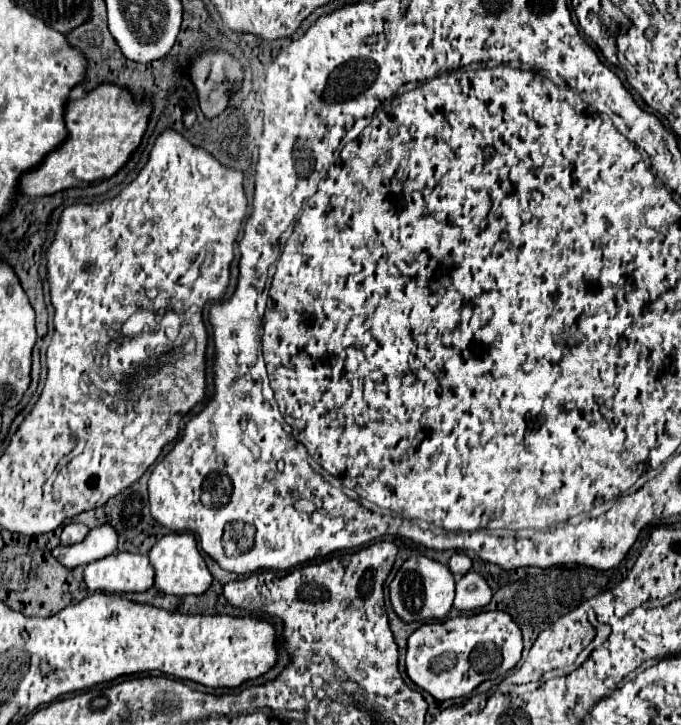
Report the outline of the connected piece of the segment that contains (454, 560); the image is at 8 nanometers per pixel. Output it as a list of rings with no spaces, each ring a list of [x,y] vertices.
[[[454,553],[454,555],[450,557],[448,567],[450,567],[450,571],[452,571],[456,577],[462,577],[462,575],[466,575],[466,573],[470,571],[472,563],[470,563],[470,559],[468,559],[466,553]]]

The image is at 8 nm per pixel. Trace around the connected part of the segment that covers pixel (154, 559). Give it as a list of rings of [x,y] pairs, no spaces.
[[[170,533],[166,537],[162,537],[152,549],[150,549],[150,563],[156,569],[156,579],[154,585],[168,595],[202,595],[210,583],[212,583],[212,575],[198,551],[196,539],[192,533]]]

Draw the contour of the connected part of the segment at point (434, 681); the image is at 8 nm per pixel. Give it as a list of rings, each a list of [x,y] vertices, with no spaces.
[[[484,611],[476,615],[460,615],[456,619],[424,623],[408,637],[408,653],[406,653],[406,673],[414,685],[428,691],[434,699],[456,699],[470,695],[482,681],[504,677],[508,671],[516,667],[522,655],[522,633],[520,627],[512,621],[512,617],[504,611]]]

